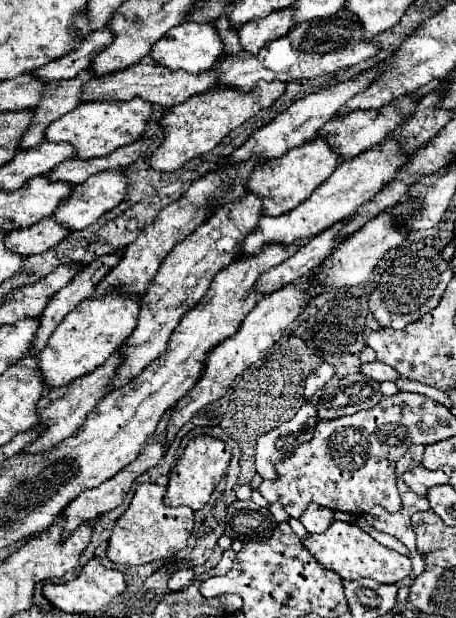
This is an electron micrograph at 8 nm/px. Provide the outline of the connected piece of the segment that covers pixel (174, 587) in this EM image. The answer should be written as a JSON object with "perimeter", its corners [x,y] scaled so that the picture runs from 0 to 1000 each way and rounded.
{"perimeter":[[[395,921],[368,937],[368,953],[373,956],[395,956],[395,953],[412,950],[421,943],[421,937],[425,937],[425,924],[421,921]]]}

